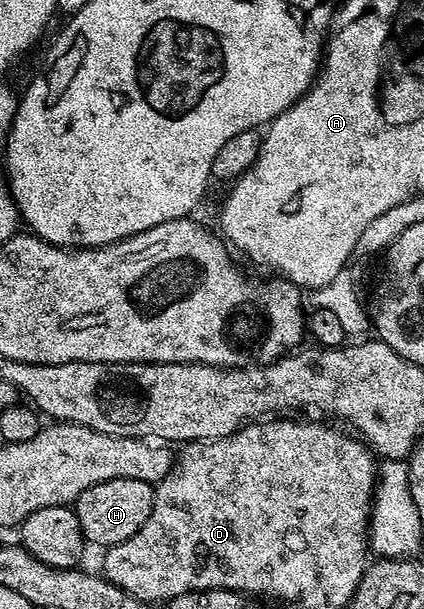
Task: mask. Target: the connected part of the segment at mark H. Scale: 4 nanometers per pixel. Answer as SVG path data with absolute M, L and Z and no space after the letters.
M112 478L108 482L100 482L96 486L88 486L80 498L73 502L73 510L80 522L80 530L87 541L99 544L102 550L114 544L124 542L148 522L148 514L152 514L155 485L136 478Z

